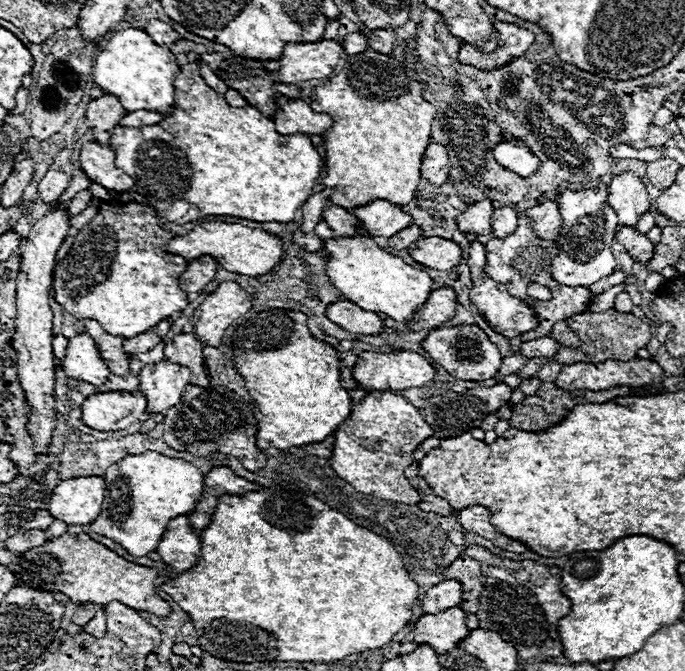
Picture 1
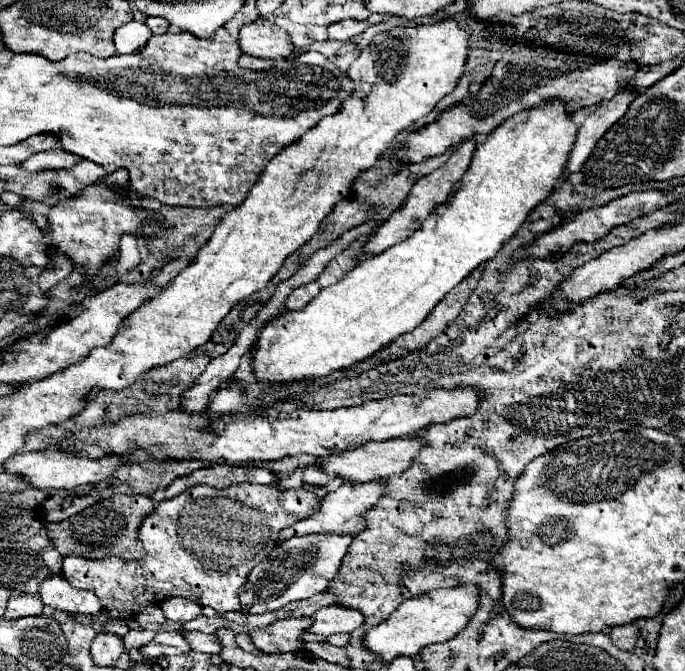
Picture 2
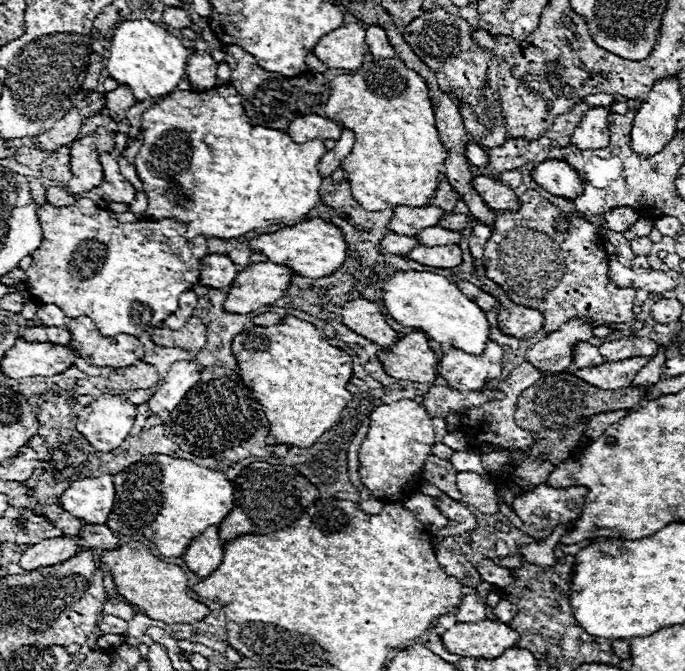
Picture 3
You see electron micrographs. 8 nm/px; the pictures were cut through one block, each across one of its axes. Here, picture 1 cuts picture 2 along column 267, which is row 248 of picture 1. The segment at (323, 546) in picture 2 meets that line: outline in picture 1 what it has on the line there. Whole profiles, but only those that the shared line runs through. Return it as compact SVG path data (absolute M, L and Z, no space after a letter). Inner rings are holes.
M598 184L588 190L564 190L558 196L558 206L562 214L562 232L556 240L558 258L552 264L552 276L566 286L590 286L606 276L610 276L618 262L612 254L612 240L618 228L616 212L606 204L608 186Z

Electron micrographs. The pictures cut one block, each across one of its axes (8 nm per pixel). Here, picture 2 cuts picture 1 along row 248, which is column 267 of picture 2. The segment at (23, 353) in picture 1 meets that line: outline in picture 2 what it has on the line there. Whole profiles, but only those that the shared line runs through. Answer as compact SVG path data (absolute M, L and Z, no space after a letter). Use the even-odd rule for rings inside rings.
M250 22L240 30L240 48L250 56L260 58L290 58L292 42L286 30L276 24Z

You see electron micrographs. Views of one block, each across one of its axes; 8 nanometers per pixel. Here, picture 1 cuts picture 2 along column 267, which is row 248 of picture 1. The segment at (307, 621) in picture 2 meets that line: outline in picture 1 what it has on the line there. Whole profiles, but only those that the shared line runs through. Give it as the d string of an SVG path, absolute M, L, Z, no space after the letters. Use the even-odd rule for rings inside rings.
M618 226L618 230L616 230L616 240L628 250L628 254L634 258L634 260L638 260L638 262L648 262L650 258L652 258L652 254L654 254L654 246L652 246L652 242L644 236L644 234L640 234L640 232L636 232L636 228L632 228L632 226Z

